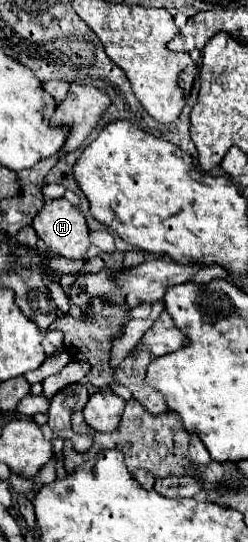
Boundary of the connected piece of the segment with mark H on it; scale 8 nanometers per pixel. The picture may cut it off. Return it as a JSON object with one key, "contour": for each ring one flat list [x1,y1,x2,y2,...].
{"contour":[[66,199,46,201,32,225,44,245,60,257,82,259,90,249,86,219]]}

